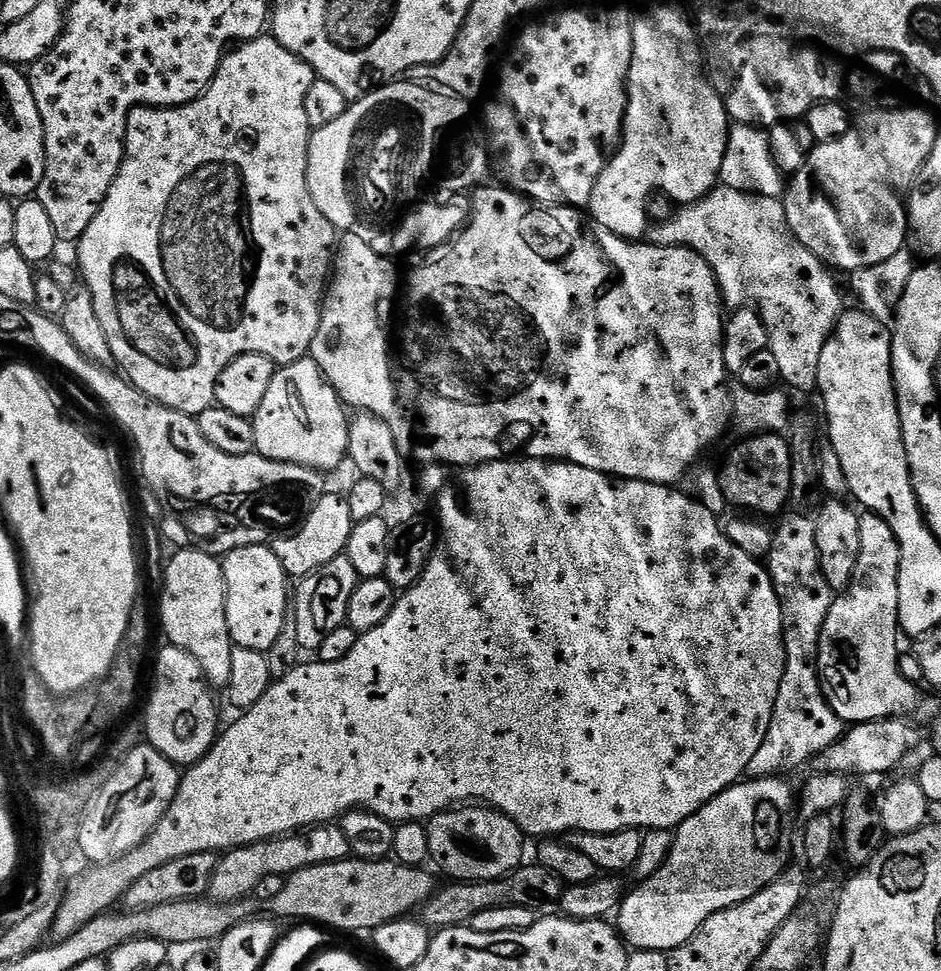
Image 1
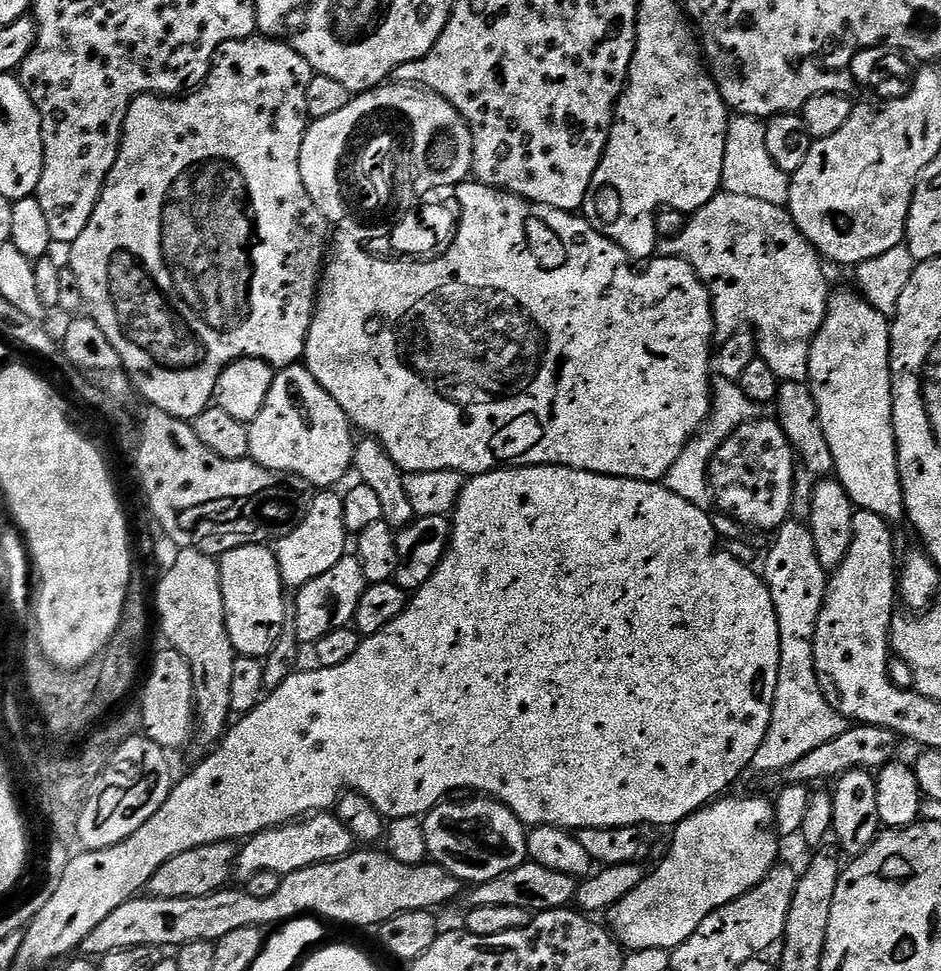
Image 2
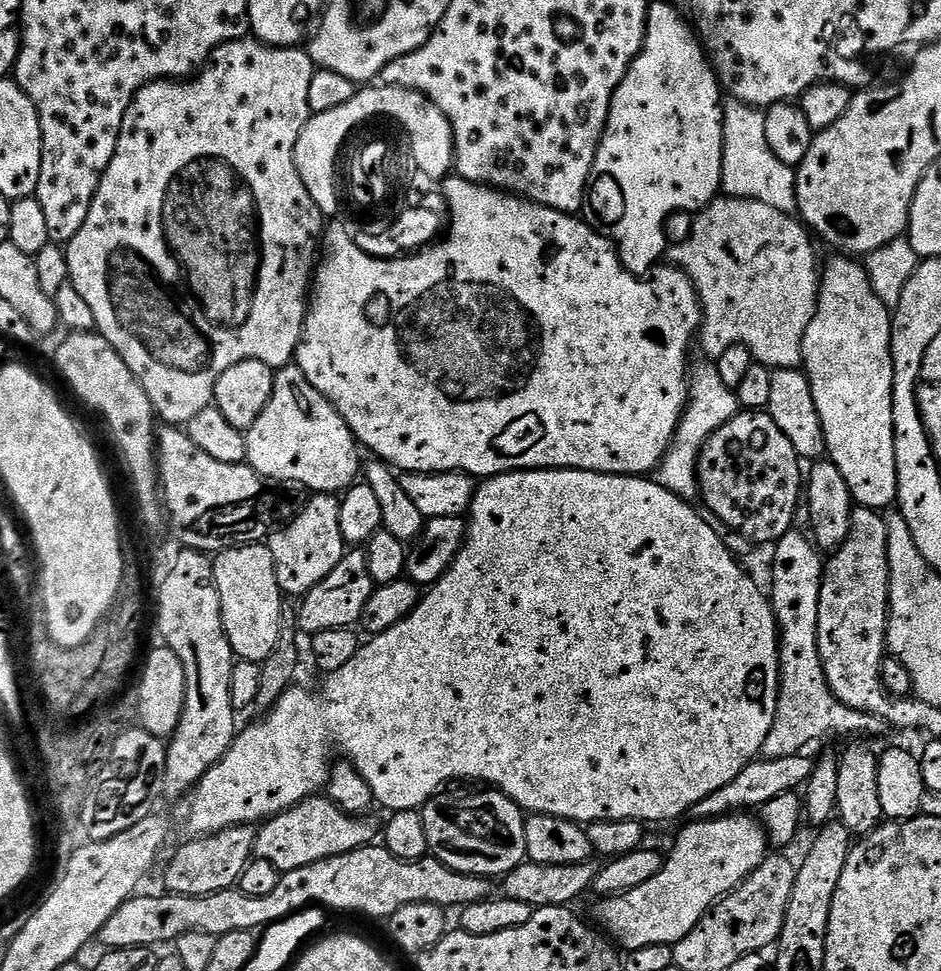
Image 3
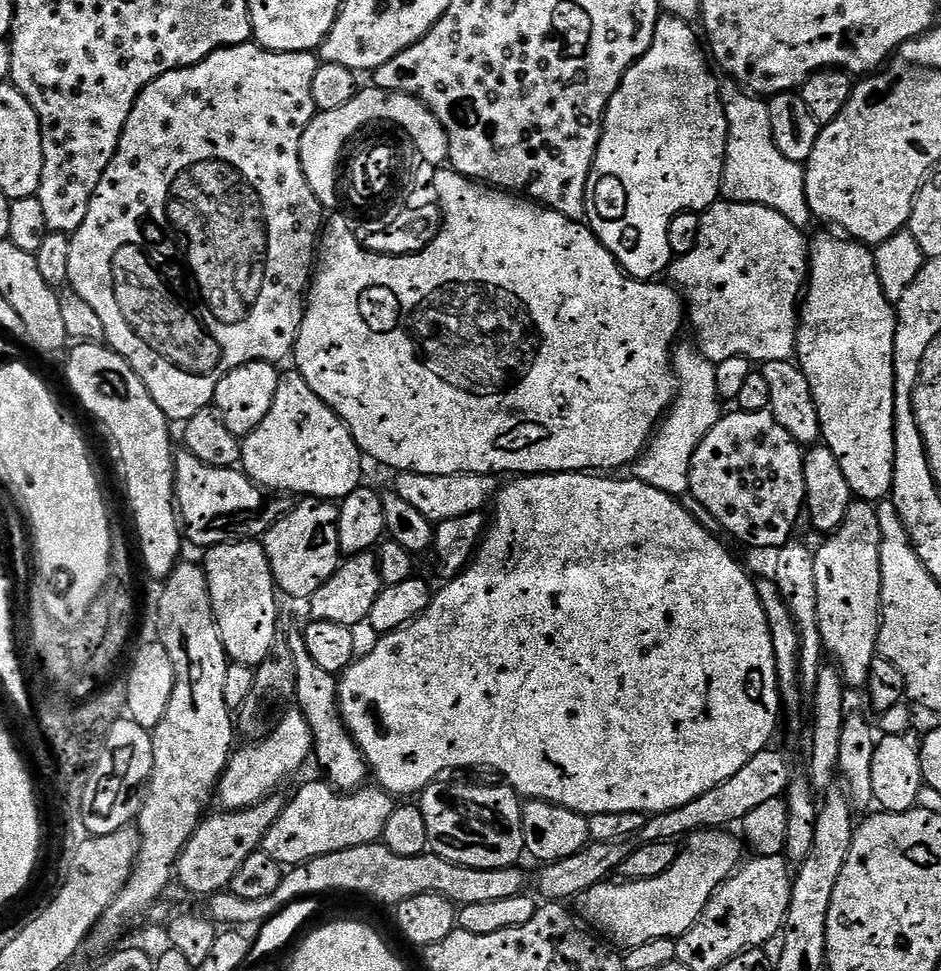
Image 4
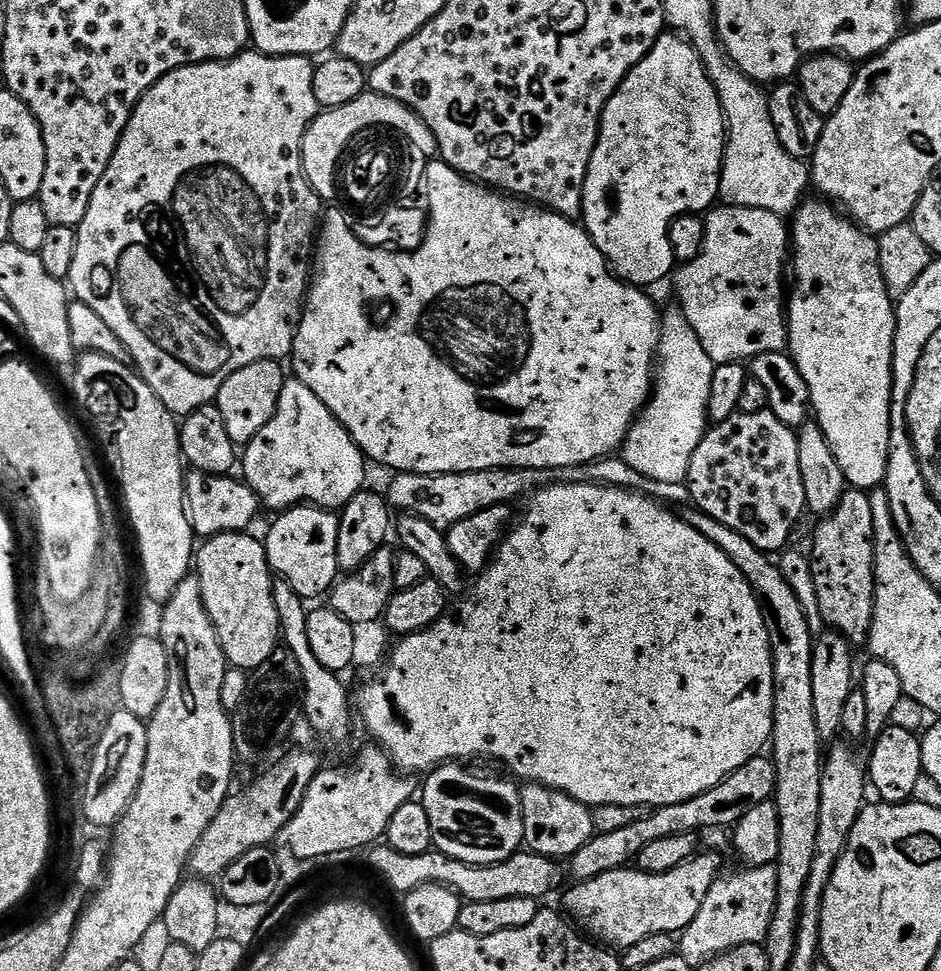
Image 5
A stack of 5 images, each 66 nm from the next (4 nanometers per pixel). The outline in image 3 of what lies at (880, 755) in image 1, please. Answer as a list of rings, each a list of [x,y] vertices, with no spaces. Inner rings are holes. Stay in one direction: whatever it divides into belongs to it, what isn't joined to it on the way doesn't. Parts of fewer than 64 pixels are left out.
[[[808,754],[790,758],[774,758],[773,760],[763,758],[751,760],[731,782],[726,782],[726,786],[722,786],[722,790],[714,790],[714,794],[706,794],[706,798],[702,798],[702,802],[698,802],[692,807],[691,819],[716,820],[720,816],[740,814],[745,810],[763,809],[765,804],[769,804],[783,792],[796,792],[803,789],[807,785],[808,779],[812,777],[813,767],[813,757],[808,757]]]

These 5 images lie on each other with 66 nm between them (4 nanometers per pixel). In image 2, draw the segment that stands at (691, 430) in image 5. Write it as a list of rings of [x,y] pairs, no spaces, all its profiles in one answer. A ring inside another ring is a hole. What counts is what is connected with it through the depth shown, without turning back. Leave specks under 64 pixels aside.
[[[717,375],[712,382],[712,406],[708,414],[708,421],[703,429],[693,436],[690,443],[682,450],[678,462],[668,472],[666,487],[678,498],[686,498],[694,506],[698,506],[703,512],[711,513],[716,504],[712,485],[709,483],[709,468],[715,452],[739,427],[748,421],[757,419],[758,408],[746,394],[742,394],[739,383],[727,380]]]

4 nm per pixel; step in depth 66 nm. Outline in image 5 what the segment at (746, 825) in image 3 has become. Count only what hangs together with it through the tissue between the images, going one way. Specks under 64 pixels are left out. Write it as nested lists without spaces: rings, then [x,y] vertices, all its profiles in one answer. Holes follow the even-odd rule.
[[[701,851],[692,859],[684,861],[682,866],[678,866],[669,872],[642,872],[627,867],[610,870],[610,874],[602,874],[598,878],[579,881],[575,886],[572,886],[576,888],[570,889],[565,894],[565,909],[563,908],[563,911],[593,941],[599,942],[612,950],[623,950],[634,946],[634,942],[646,938],[646,934],[662,934],[663,932],[679,934],[684,931],[684,928],[690,922],[694,922],[694,914],[698,914],[698,910],[702,907],[702,898],[706,898],[710,886],[722,872],[719,854],[716,852],[703,852]]]

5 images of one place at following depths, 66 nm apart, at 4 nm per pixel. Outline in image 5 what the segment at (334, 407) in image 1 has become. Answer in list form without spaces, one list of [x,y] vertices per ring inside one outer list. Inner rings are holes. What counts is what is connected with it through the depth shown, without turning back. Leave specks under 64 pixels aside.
[[[285,379],[282,394],[278,398],[278,406],[274,410],[274,418],[258,430],[258,434],[242,452],[243,479],[260,497],[265,509],[287,510],[297,506],[315,506],[329,510],[343,509],[365,487],[364,464],[366,457],[360,447],[352,441],[352,435],[334,418],[334,414],[298,379]]]

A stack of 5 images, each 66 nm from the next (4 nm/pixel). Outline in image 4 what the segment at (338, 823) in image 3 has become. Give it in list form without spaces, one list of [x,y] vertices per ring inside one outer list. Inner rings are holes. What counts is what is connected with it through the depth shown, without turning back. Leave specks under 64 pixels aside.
[[[323,779],[320,780],[314,781],[313,784],[302,785],[297,790],[296,797],[287,801],[278,822],[274,822],[274,826],[270,828],[270,834],[266,834],[262,851],[270,854],[270,858],[274,858],[274,862],[278,862],[281,866],[304,864],[307,860],[334,854],[338,850],[375,844],[383,837],[391,812],[397,808],[398,804],[392,793],[385,792],[379,786],[365,786],[356,792],[340,792]]]

